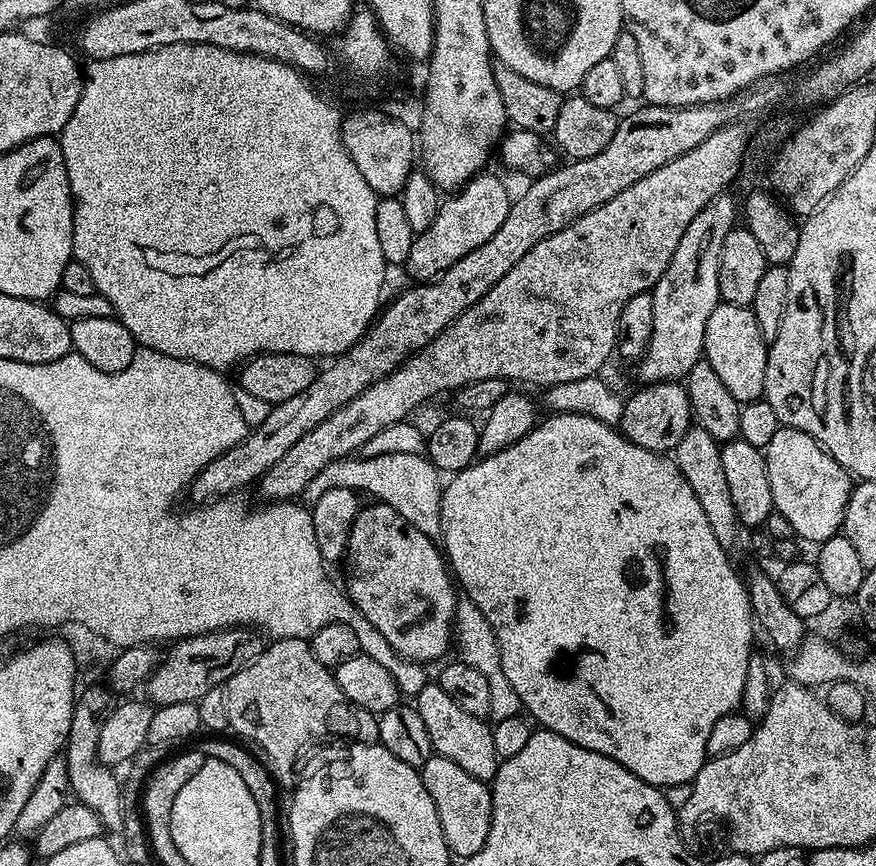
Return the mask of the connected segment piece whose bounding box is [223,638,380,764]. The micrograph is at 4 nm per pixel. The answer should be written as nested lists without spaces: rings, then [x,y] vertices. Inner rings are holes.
[[[286,638],[285,640],[273,639],[271,643],[265,647],[264,653],[253,664],[248,664],[242,670],[238,670],[238,674],[234,674],[228,679],[227,684],[223,685],[226,694],[226,702],[230,710],[229,729],[240,736],[245,736],[248,740],[256,740],[256,744],[273,760],[276,764],[288,764],[307,744],[312,744],[315,740],[320,740],[323,736],[349,736],[349,741],[358,744],[374,744],[380,738],[380,721],[373,713],[367,712],[365,708],[354,706],[346,698],[346,694],[342,694],[342,690],[338,690],[338,682],[335,675],[326,667],[322,666],[322,662],[318,662],[318,658],[314,658],[311,643],[307,640],[299,640],[298,638]]]

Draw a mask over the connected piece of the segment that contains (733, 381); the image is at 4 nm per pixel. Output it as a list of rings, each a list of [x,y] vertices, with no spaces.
[[[721,302],[706,322],[703,359],[714,366],[726,390],[730,390],[740,404],[763,397],[769,347],[769,341],[762,338],[762,330],[758,330],[758,318],[754,318],[749,305]]]

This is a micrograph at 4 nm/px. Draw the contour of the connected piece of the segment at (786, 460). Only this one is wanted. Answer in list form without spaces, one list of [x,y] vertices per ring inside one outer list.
[[[781,426],[778,434],[774,434],[774,438],[770,438],[764,452],[764,461],[770,478],[773,509],[780,512],[782,518],[786,518],[786,522],[790,522],[792,531],[797,537],[823,542],[843,529],[846,506],[854,487],[853,477],[818,441],[810,438],[810,434],[797,428]]]

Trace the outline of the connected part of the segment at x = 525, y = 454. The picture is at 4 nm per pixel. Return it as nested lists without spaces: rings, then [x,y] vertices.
[[[562,412],[559,414],[549,415],[549,420],[541,419],[536,427],[531,428],[518,442],[514,442],[506,450],[501,452],[492,452],[488,457],[477,459],[475,462],[455,473],[451,477],[452,480],[443,485],[442,499],[440,502],[440,536],[442,537],[442,551],[450,565],[450,571],[454,577],[455,583],[462,589],[463,595],[474,602],[474,606],[478,606],[478,610],[482,610],[482,614],[486,618],[486,622],[490,622],[490,626],[494,630],[494,634],[498,638],[498,646],[500,647],[500,657],[502,658],[502,670],[506,670],[506,678],[510,678],[510,686],[514,686],[514,690],[518,690],[518,698],[525,713],[529,712],[534,719],[537,720],[541,729],[553,732],[554,734],[562,734],[562,738],[566,738],[570,742],[574,742],[578,746],[582,746],[586,750],[594,750],[598,754],[602,754],[606,758],[614,758],[614,762],[618,762],[622,766],[626,766],[626,770],[630,770],[638,778],[642,778],[642,782],[653,784],[654,787],[661,790],[669,790],[675,784],[684,784],[683,786],[691,785],[696,779],[698,770],[704,765],[708,752],[708,739],[712,736],[712,731],[716,728],[716,723],[723,716],[728,716],[732,711],[741,707],[744,699],[744,687],[746,686],[746,670],[750,658],[754,654],[752,648],[752,628],[754,629],[754,617],[752,614],[752,604],[748,601],[748,590],[742,576],[732,569],[732,564],[728,561],[729,553],[718,542],[718,538],[714,538],[714,530],[710,530],[710,522],[706,522],[706,514],[702,510],[702,506],[698,502],[698,498],[694,498],[694,490],[690,490],[690,482],[686,482],[686,478],[682,478],[682,474],[678,470],[675,459],[669,458],[667,455],[651,452],[650,450],[642,450],[642,446],[634,446],[634,442],[622,435],[613,425],[606,422],[598,422],[598,418],[590,418],[582,414],[574,414],[573,412]]]

